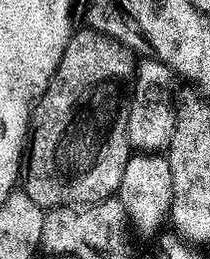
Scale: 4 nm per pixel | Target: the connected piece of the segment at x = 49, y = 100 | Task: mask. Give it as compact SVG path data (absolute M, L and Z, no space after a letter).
M83 26L83 29L72 31L69 42L65 46L65 54L61 54L61 62L57 62L57 70L51 75L49 86L45 94L39 96L35 109L31 112L31 126L29 129L29 143L25 148L25 167L21 172L21 190L37 202L37 206L44 210L48 208L62 208L65 204L96 204L98 200L112 199L118 193L121 186L121 178L125 174L127 161L133 155L133 149L127 142L127 119L129 118L129 89L132 87L137 67L137 56L132 49L128 48L122 40L114 40L103 32L96 32L90 26Z

